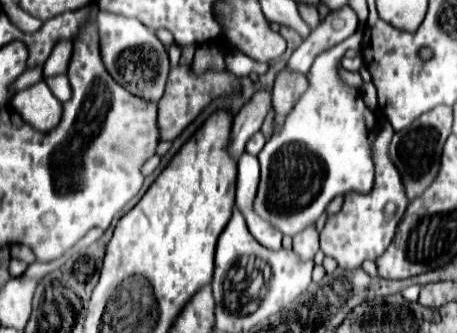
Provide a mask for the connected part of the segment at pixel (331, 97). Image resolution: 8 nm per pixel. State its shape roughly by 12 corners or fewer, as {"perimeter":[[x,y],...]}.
{"perimeter":[[338,63],[306,93],[258,155],[254,209],[284,235],[336,195],[368,193],[376,117]]}

